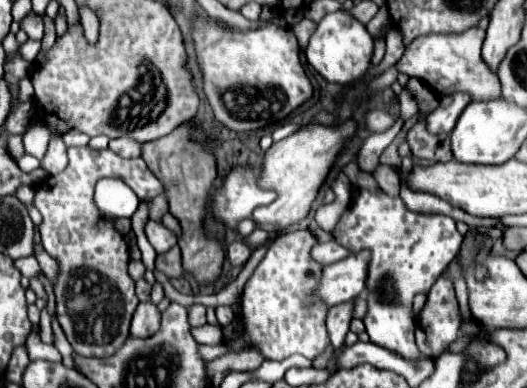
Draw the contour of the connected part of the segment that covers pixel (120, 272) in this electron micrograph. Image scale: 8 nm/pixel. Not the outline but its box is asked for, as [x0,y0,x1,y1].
[34,147,164,357]

